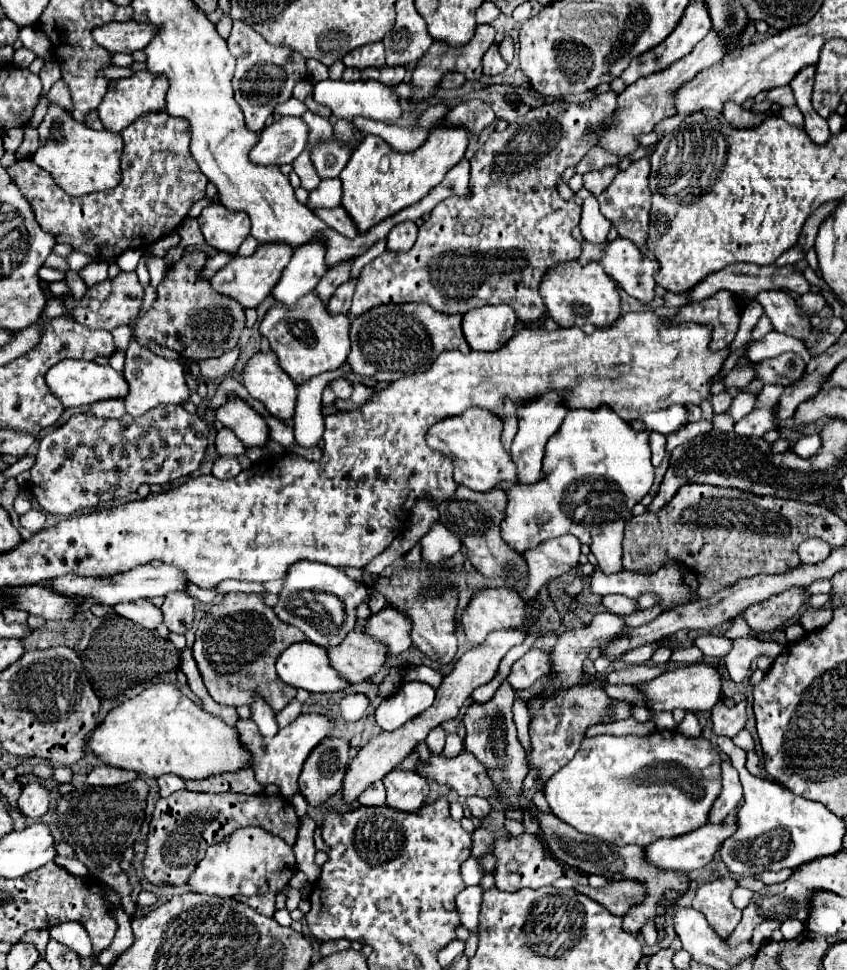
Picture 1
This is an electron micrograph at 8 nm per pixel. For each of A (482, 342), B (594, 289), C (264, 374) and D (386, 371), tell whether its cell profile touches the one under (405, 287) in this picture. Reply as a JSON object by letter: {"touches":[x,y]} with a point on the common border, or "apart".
{"A":{"touches":[496,304]},"B":{"touches":[542,278]},"C":"apart","D":{"touches":[409,302]}}

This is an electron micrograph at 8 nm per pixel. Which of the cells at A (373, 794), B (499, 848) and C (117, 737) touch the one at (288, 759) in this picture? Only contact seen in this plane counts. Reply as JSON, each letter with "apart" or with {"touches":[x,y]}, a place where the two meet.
{"A":"apart","B":"apart","C":{"touches":[242,746]}}

